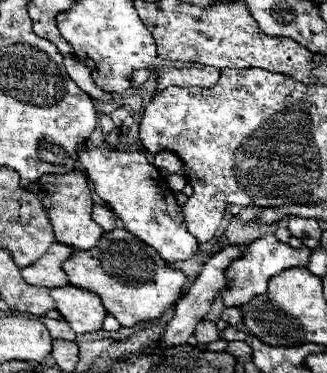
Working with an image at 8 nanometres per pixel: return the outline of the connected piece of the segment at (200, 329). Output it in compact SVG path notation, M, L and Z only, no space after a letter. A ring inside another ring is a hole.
M201 320L201 322L197 324L193 336L195 336L195 340L197 340L199 344L209 344L209 342L213 342L213 340L219 340L219 330L217 330L215 322L211 322L211 320Z

